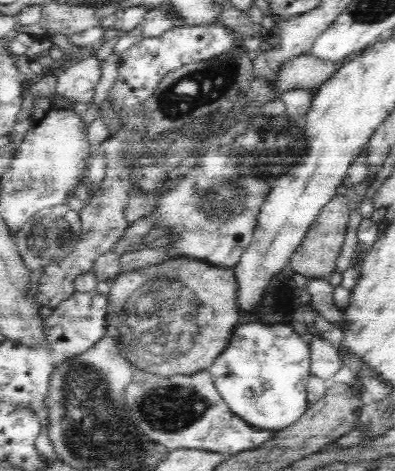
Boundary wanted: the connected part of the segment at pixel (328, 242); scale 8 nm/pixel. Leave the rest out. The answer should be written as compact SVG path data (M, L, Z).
M335 195L330 202L323 206L314 224L304 237L301 246L292 254L290 268L295 273L300 273L310 279L329 278L336 270L336 260L342 250L346 228L348 228L348 216L350 216L349 200L346 196Z

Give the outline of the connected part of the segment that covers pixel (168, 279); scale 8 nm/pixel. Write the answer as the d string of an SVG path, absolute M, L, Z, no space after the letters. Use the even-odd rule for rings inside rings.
M176 258L148 268L121 273L115 277L107 296L107 336L114 338L122 357L128 359L134 368L154 374L190 374L202 369L208 370L228 346L234 330L242 320L237 304L235 270L193 259Z

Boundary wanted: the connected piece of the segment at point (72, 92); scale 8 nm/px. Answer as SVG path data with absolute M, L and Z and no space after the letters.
M95 55L66 68L57 77L55 94L68 100L90 104L94 100L94 88L100 78L100 60Z

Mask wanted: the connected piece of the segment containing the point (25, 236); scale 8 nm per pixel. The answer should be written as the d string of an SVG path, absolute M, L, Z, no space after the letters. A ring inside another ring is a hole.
M68 204L56 205L43 208L40 212L33 214L21 230L14 234L13 241L18 247L22 261L24 260L24 265L33 271L68 258L75 250L81 230L81 218L78 212L72 210Z

